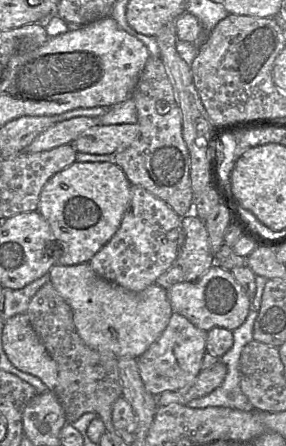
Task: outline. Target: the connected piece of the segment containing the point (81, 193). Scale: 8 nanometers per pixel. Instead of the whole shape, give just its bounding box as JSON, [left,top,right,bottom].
[38,162,132,265]

